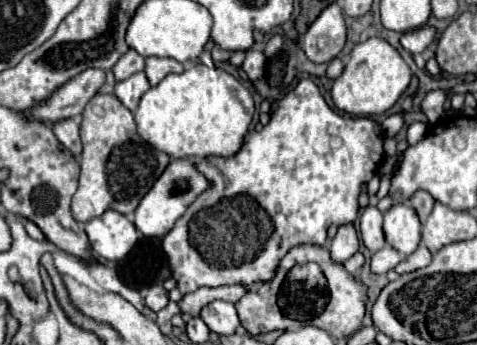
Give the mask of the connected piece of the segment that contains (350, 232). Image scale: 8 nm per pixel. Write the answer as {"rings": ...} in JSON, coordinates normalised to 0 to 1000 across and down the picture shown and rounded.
{"rings":[[[742,649],[713,655],[704,684],[692,696],[688,719],[692,719],[696,754],[709,759],[709,765],[717,765],[734,742],[742,742],[751,730],[751,719],[755,719],[755,696],[746,701],[746,661],[742,661]]]}

